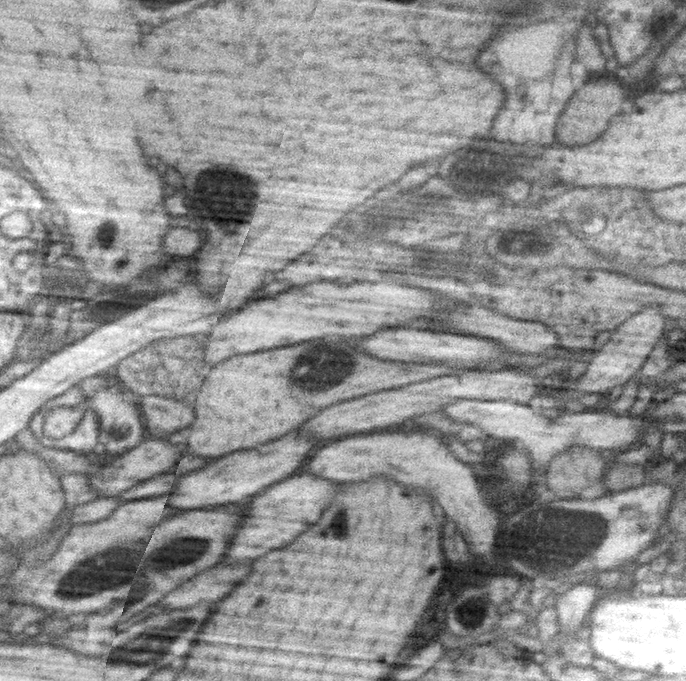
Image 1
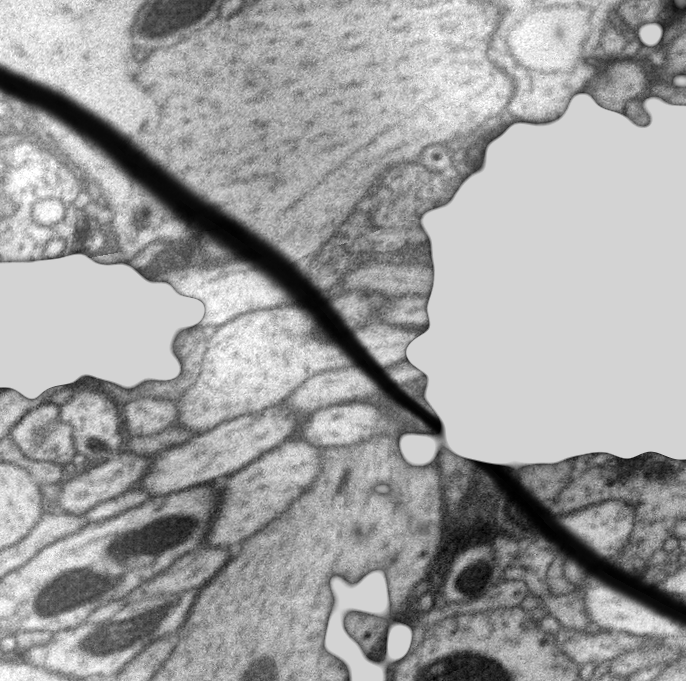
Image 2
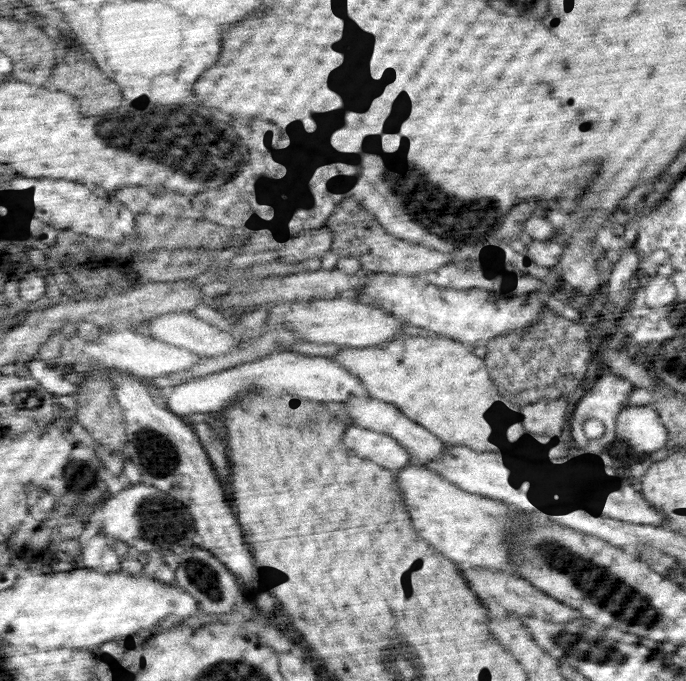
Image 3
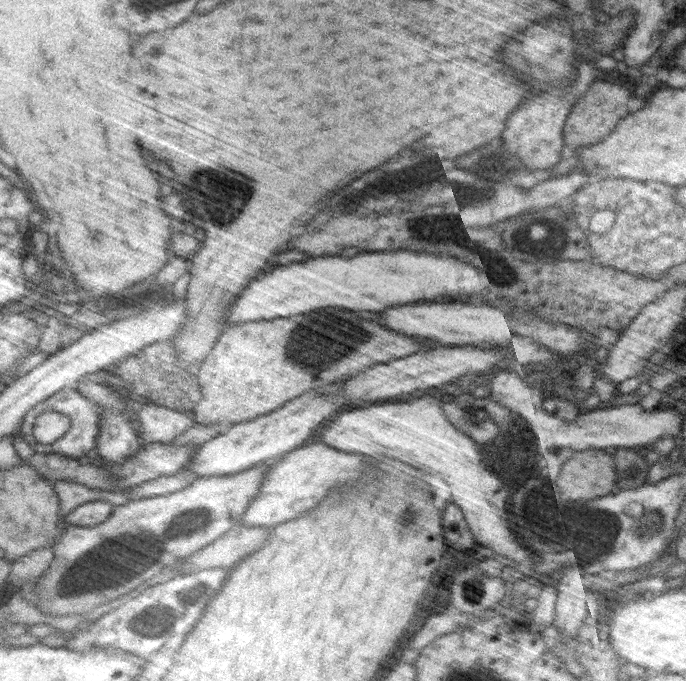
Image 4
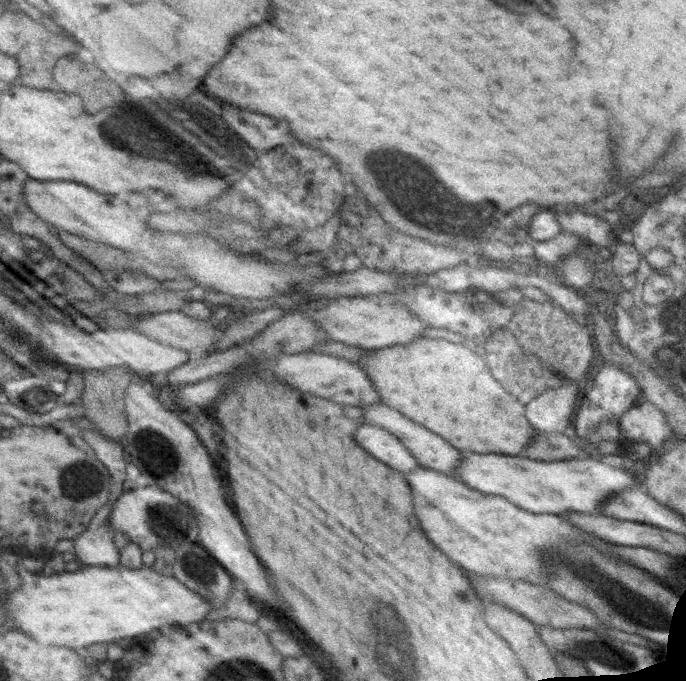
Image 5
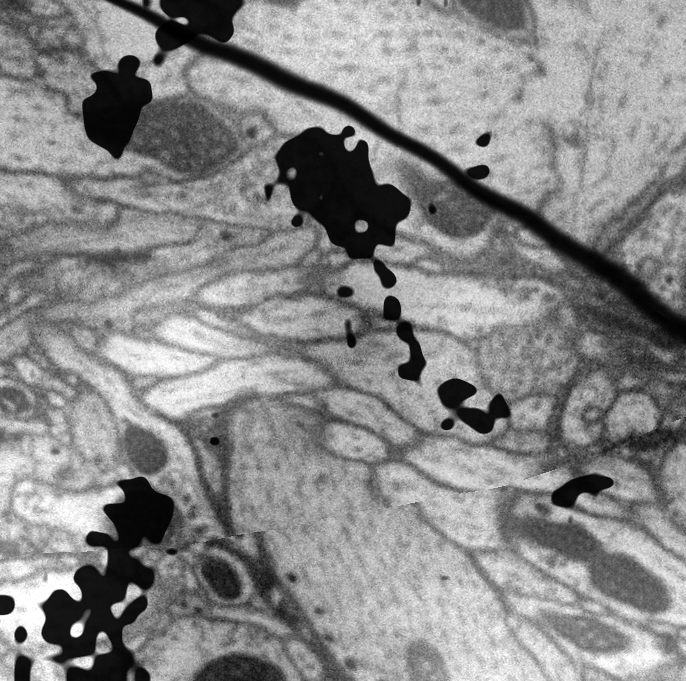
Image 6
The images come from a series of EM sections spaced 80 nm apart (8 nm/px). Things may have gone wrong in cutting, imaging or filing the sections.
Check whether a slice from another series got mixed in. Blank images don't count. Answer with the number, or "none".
none

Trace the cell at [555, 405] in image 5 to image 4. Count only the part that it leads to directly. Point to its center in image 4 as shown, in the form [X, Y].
[160, 424]

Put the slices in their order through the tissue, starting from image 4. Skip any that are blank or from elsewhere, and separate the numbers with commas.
4, 1, 2, 6, 3, 5

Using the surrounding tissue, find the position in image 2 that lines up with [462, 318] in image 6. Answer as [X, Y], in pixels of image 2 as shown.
[225, 300]

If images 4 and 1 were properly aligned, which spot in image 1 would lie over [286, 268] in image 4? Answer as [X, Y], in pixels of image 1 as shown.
[285, 297]

